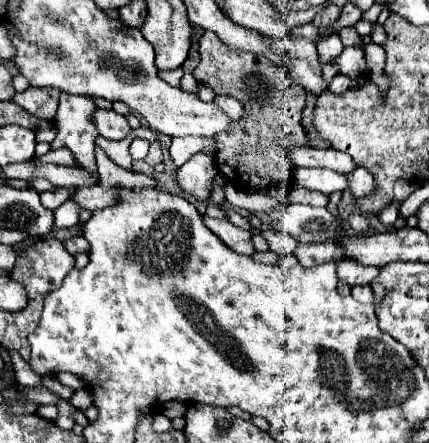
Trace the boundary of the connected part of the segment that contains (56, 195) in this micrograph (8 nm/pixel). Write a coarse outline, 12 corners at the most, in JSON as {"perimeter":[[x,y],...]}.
{"perimeter":[[57,187],[40,193],[41,204],[50,210],[71,197],[74,188]]}

